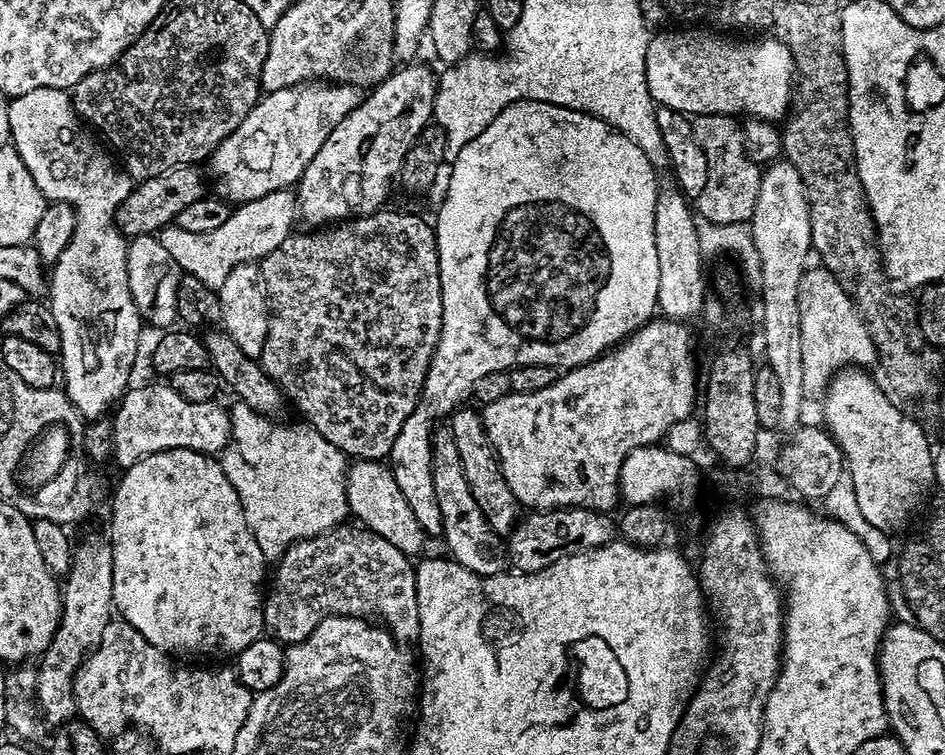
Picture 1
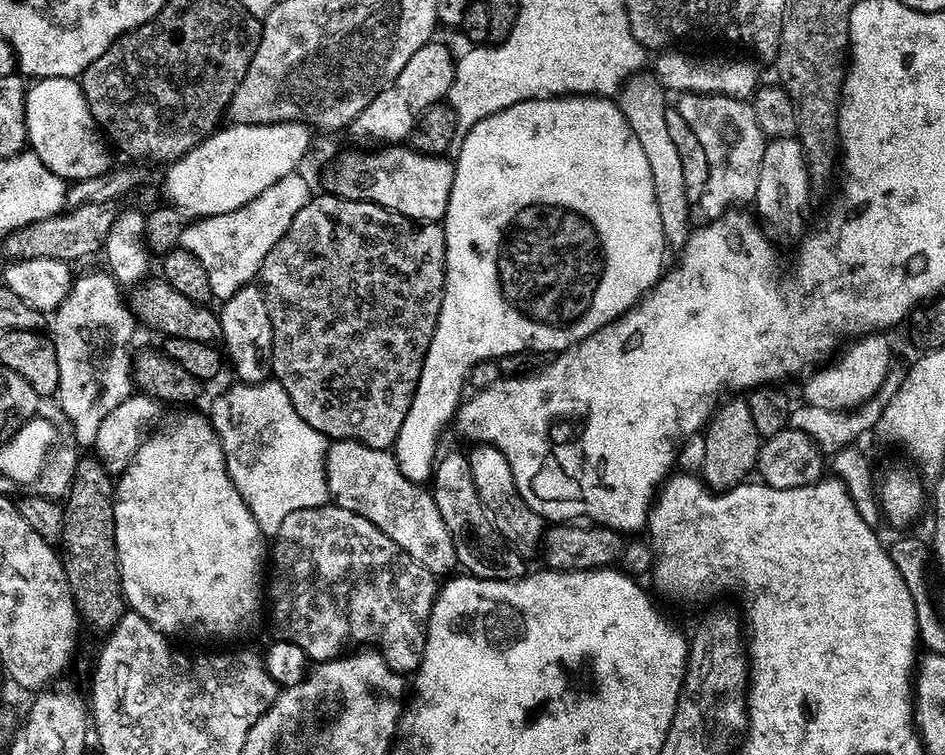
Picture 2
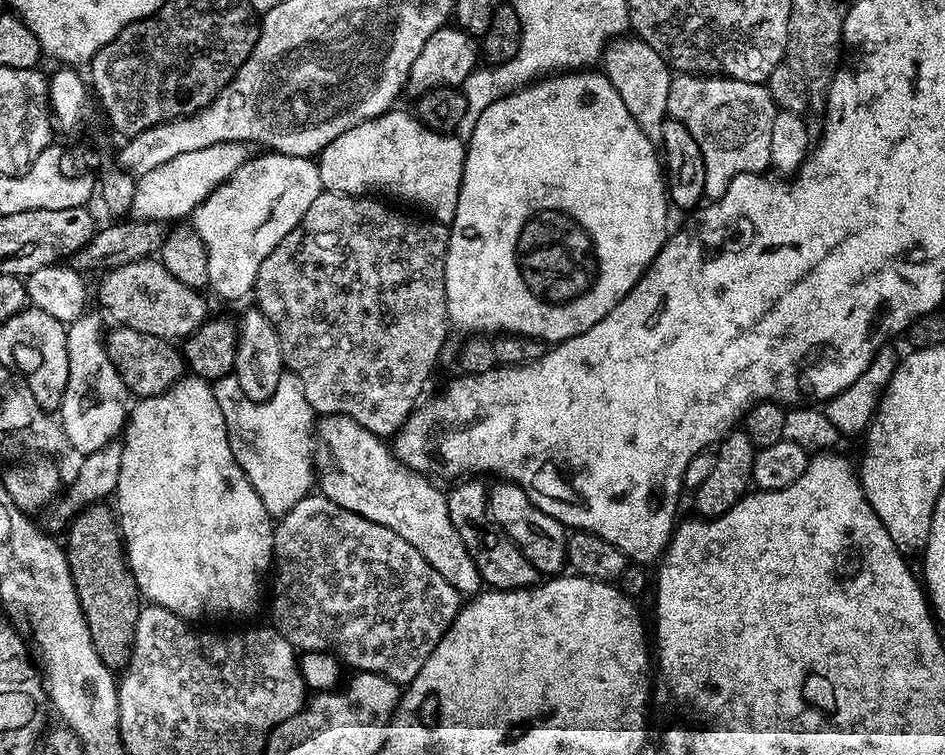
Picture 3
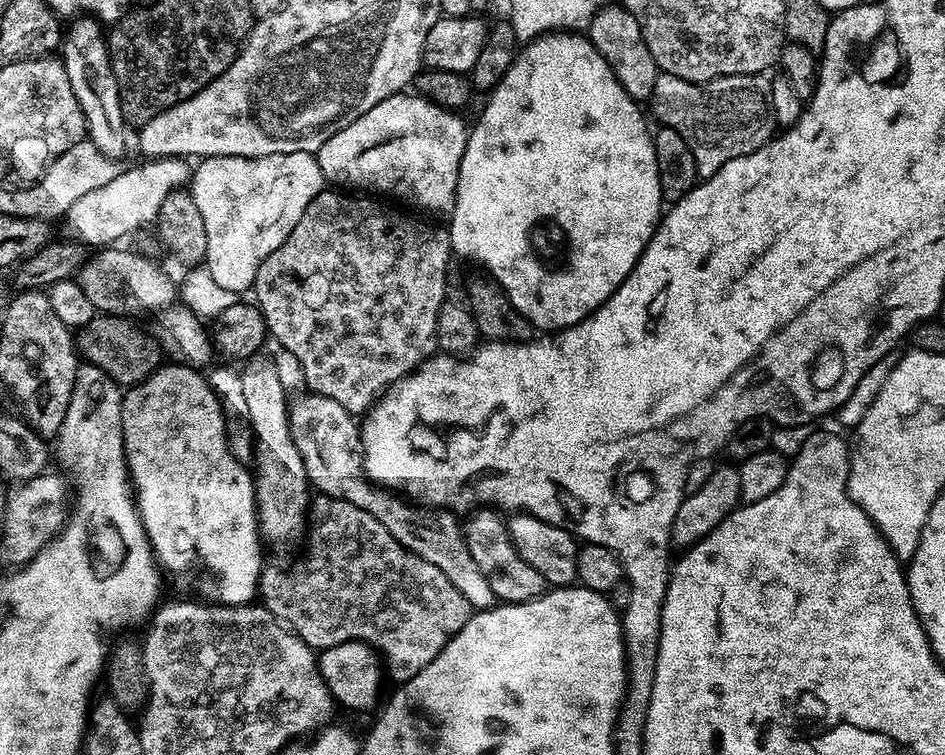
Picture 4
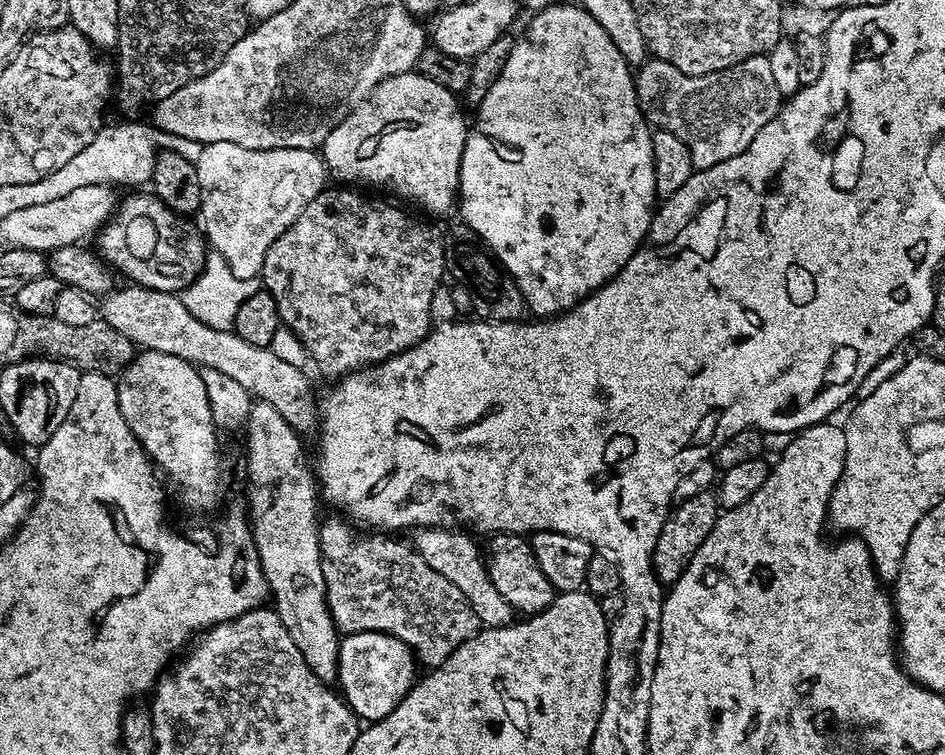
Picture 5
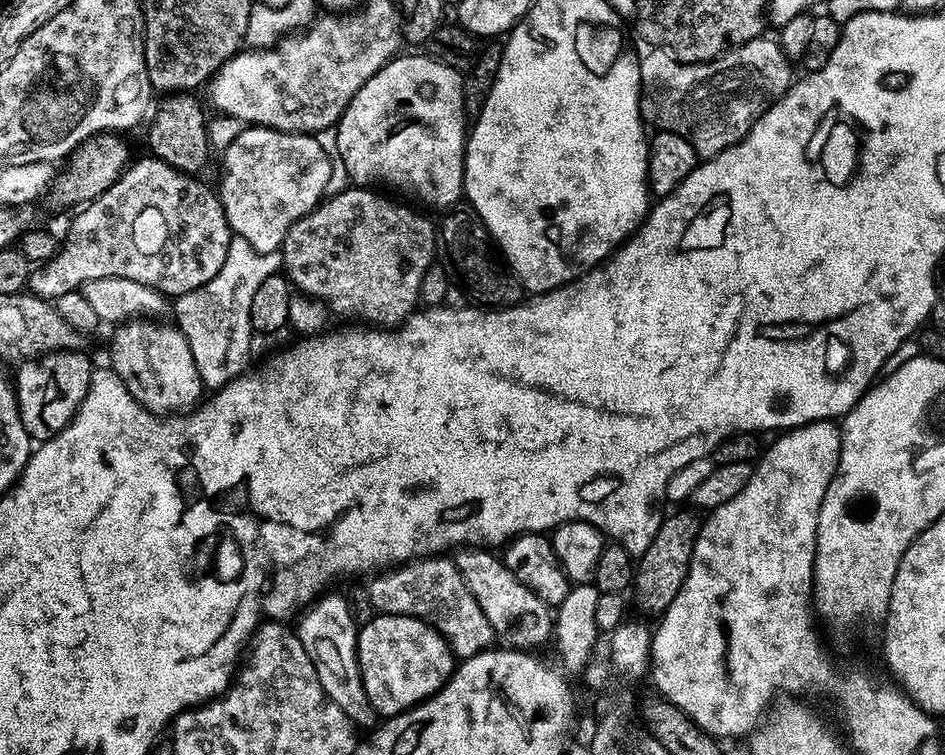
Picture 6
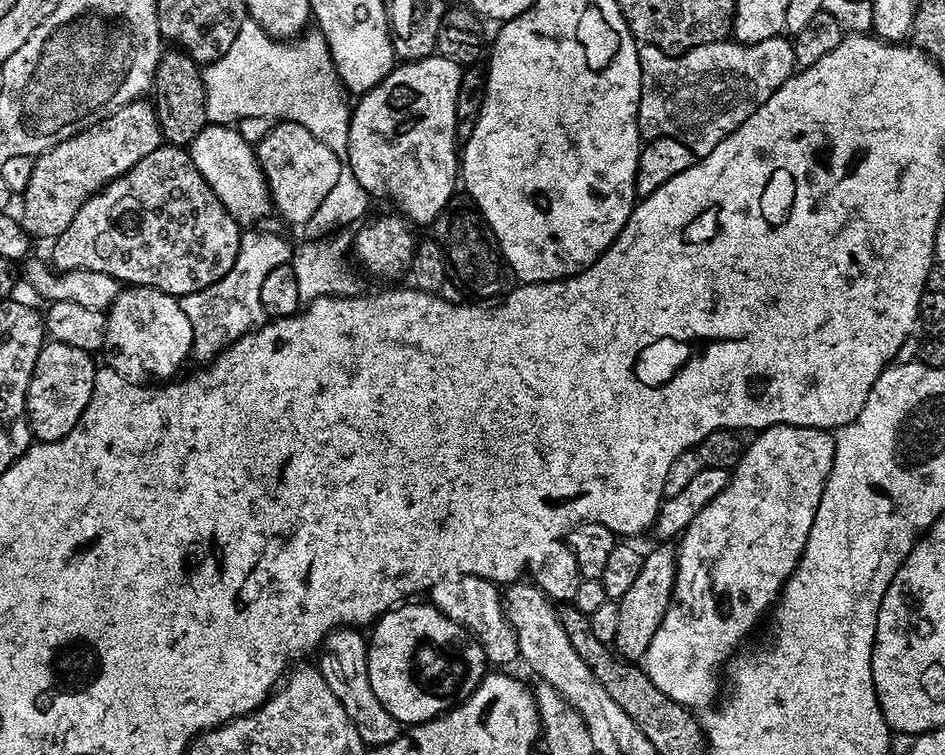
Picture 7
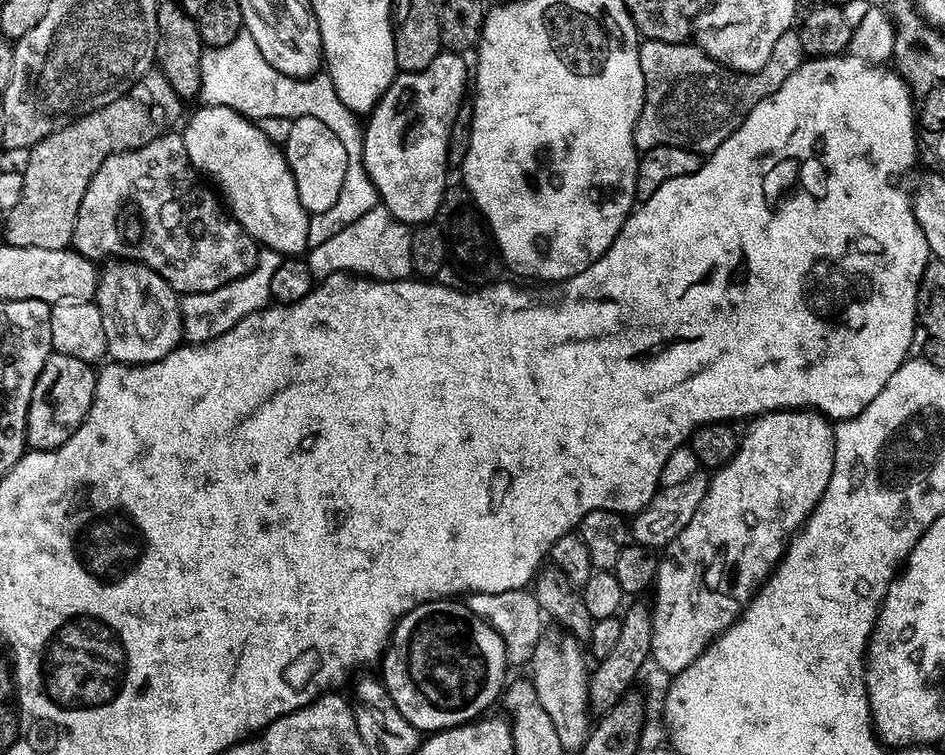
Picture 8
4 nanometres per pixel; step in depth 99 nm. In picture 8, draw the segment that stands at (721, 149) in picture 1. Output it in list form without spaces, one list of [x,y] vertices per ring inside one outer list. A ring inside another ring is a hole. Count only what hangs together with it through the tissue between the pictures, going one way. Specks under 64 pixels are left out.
[[[793,30],[778,38],[770,62],[757,72],[735,72],[710,58],[695,43],[671,44],[644,40],[640,46],[640,65],[644,75],[644,105],[634,126],[637,153],[654,150],[654,146],[682,146],[691,152],[710,154],[754,110],[758,102],[786,82],[786,78],[806,57],[799,31]]]

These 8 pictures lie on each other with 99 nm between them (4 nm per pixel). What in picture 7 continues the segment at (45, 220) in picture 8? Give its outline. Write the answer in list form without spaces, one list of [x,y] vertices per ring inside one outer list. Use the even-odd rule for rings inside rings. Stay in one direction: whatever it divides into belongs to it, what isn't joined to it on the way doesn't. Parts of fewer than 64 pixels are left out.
[[[141,98],[114,110],[114,114],[102,118],[88,128],[83,128],[78,134],[58,142],[58,146],[40,153],[33,159],[30,182],[22,193],[24,209],[18,213],[20,224],[29,237],[36,239],[37,236],[45,242],[55,240],[58,234],[62,234],[62,230],[66,230],[66,226],[70,226],[70,222],[74,222],[74,214],[78,214],[78,210],[95,192],[100,191],[111,180],[129,172],[134,165],[142,162],[142,158],[146,158],[146,154],[154,154],[154,150],[161,148],[162,137],[156,109],[146,101],[147,99]]]

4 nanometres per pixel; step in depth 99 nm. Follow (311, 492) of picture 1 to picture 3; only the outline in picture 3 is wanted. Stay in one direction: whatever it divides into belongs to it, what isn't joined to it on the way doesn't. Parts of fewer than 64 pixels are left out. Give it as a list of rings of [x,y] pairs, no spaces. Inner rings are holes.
[[[286,370],[278,378],[278,390],[265,400],[238,398],[237,389],[230,384],[228,388],[228,384],[227,379],[215,381],[212,393],[218,398],[222,418],[226,418],[230,450],[250,486],[262,498],[262,506],[274,518],[284,516],[309,496],[316,484],[316,466],[312,462],[314,413],[310,402],[306,402],[306,394],[302,394],[302,382]]]

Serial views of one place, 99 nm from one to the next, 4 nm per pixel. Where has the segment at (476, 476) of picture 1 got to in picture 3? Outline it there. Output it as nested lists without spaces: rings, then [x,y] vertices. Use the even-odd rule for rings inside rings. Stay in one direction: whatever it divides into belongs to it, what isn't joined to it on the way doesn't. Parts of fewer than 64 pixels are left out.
[[[496,482],[488,488],[488,515],[508,537],[522,550],[526,562],[534,566],[541,577],[552,578],[563,573],[568,559],[568,536],[565,525],[558,523],[550,514],[538,510],[534,502],[516,484]]]

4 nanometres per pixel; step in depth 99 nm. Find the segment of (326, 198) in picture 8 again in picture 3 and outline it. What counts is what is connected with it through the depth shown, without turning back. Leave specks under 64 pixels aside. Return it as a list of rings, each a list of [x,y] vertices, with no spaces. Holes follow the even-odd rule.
[[[269,152],[250,158],[232,175],[225,184],[220,184],[190,217],[191,227],[195,229],[205,244],[209,258],[209,285],[224,300],[240,300],[256,287],[258,266],[290,234],[290,230],[300,227],[300,219],[310,210],[310,202],[318,198],[322,191],[316,160],[307,156],[287,156],[281,152]]]

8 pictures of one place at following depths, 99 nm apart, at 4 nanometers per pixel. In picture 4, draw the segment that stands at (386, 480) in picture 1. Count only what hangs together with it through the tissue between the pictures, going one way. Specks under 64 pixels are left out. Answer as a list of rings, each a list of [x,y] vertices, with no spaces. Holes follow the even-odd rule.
[[[316,392],[300,395],[304,396],[297,400],[295,397],[288,405],[288,425],[294,446],[298,446],[298,454],[302,454],[309,485],[321,496],[350,502],[350,506],[358,506],[358,510],[366,510],[366,514],[378,518],[399,544],[438,566],[473,609],[493,607],[497,603],[496,595],[490,590],[490,582],[486,582],[486,574],[478,570],[470,550],[466,550],[461,521],[447,510],[417,506],[403,495],[372,483],[364,471],[357,417],[348,412],[346,406],[334,402],[334,398],[319,396]]]

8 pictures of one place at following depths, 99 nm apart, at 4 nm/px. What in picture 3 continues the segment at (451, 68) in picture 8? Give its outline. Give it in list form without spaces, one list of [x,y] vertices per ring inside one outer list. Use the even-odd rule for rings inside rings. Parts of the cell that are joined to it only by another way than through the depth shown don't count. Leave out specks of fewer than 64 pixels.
[[[396,111],[383,112],[380,116],[346,130],[346,134],[338,134],[334,142],[320,151],[316,169],[320,175],[321,189],[325,192],[341,192],[347,196],[375,194],[380,198],[388,198],[384,196],[392,195],[394,199],[417,208],[420,211],[417,213],[431,218],[435,223],[451,225],[458,210],[458,194],[464,173],[465,141],[455,134],[430,130],[411,111]]]

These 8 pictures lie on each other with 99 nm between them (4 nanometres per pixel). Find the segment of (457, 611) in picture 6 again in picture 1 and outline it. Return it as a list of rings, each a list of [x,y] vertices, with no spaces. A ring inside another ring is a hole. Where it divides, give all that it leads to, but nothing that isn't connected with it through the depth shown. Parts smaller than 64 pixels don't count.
[[[337,526],[329,532],[294,542],[275,561],[276,573],[271,573],[264,602],[264,632],[284,646],[302,642],[328,616],[359,616],[376,618],[391,632],[401,645],[408,646],[420,639],[418,622],[418,594],[416,593],[416,569],[413,561],[398,546],[386,542],[386,538],[363,527]]]

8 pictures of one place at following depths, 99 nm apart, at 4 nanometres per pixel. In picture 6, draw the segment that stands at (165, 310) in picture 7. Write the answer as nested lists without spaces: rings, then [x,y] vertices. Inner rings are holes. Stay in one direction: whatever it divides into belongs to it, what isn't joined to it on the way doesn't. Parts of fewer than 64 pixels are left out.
[[[141,318],[138,320],[127,321],[115,329],[116,332],[112,336],[112,361],[110,361],[110,367],[113,372],[118,374],[118,378],[122,378],[122,382],[126,386],[126,390],[136,399],[137,402],[148,412],[154,412],[157,414],[183,414],[189,410],[195,409],[197,405],[201,403],[202,395],[200,396],[200,388],[202,389],[202,381],[198,370],[196,369],[196,363],[194,362],[194,354],[190,354],[190,346],[186,342],[186,338],[180,333],[180,329],[173,326],[171,323],[160,324],[164,322],[157,322],[152,318]]]

